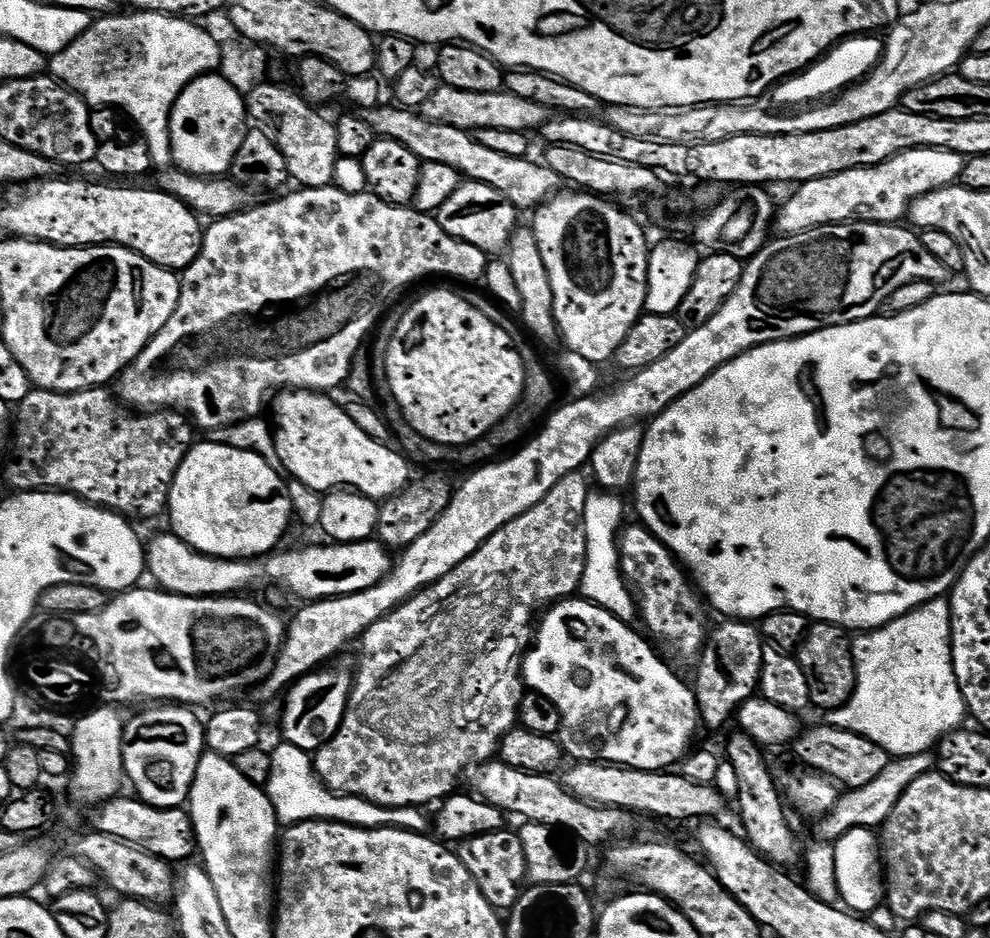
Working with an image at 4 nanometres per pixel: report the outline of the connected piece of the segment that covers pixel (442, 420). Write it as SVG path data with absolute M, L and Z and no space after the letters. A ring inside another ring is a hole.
M440 288L437 292L428 292L421 300L416 300L404 312L404 317L400 320L400 325L396 328L396 333L392 336L392 341L388 344L388 365L385 366L384 372L388 375L388 388L392 391L391 399L404 412L404 417L422 434L426 440L433 440L439 444L450 444L453 446L463 446L472 444L475 440L481 440L491 428L497 428L500 421L507 418L520 399L524 396L524 363L518 354L516 344L502 326L498 326L475 304L468 300L463 300L456 292L447 292L446 289Z

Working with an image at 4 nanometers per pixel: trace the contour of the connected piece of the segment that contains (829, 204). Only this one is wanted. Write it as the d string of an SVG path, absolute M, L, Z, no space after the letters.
M911 148L869 168L855 168L801 183L796 193L779 205L774 228L780 236L802 234L831 224L900 224L922 194L948 188L959 181L965 157L944 148Z

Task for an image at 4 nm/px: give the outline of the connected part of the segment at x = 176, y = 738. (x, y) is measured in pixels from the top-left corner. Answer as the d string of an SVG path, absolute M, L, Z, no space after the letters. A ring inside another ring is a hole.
M150 706L146 712L140 712L133 720L129 719L124 725L124 774L129 785L136 787L135 795L140 800L156 808L181 808L188 802L188 795L194 782L194 774L198 770L198 762L204 757L206 751L206 724L203 719L195 716L193 709L188 706Z

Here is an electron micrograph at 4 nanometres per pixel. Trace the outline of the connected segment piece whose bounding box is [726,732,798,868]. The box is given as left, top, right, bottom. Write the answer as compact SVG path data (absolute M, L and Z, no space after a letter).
M736 732L726 746L726 754L736 778L736 792L738 794L738 810L744 826L743 833L752 847L762 856L771 860L777 867L791 868L798 860L796 840L788 826L784 808L786 809L775 775L772 776L765 760L765 753L759 744L756 744L748 735Z

